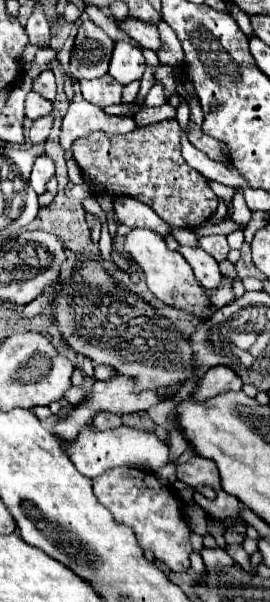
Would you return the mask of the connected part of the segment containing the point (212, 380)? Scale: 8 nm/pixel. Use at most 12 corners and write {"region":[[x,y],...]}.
{"region":[[228,366],[206,372],[196,400],[212,398],[222,390],[242,388],[240,376]]}

